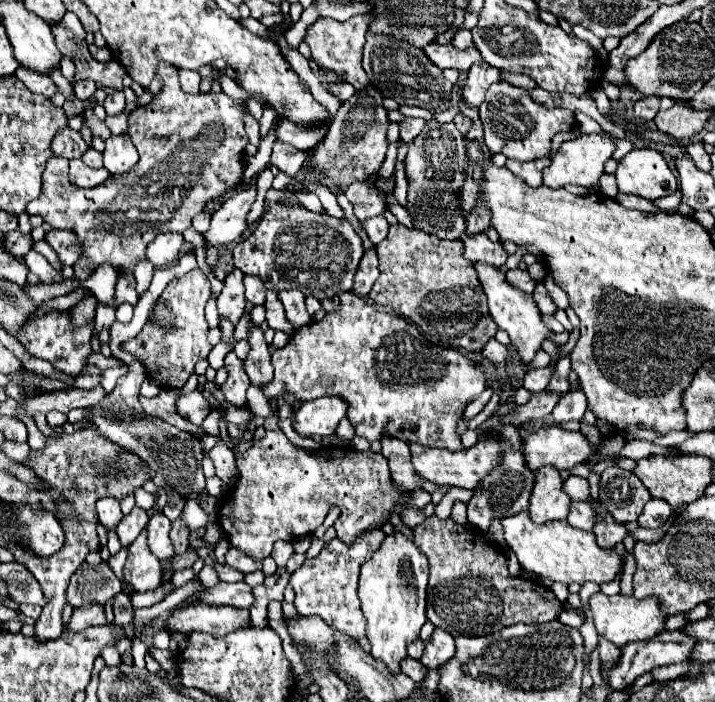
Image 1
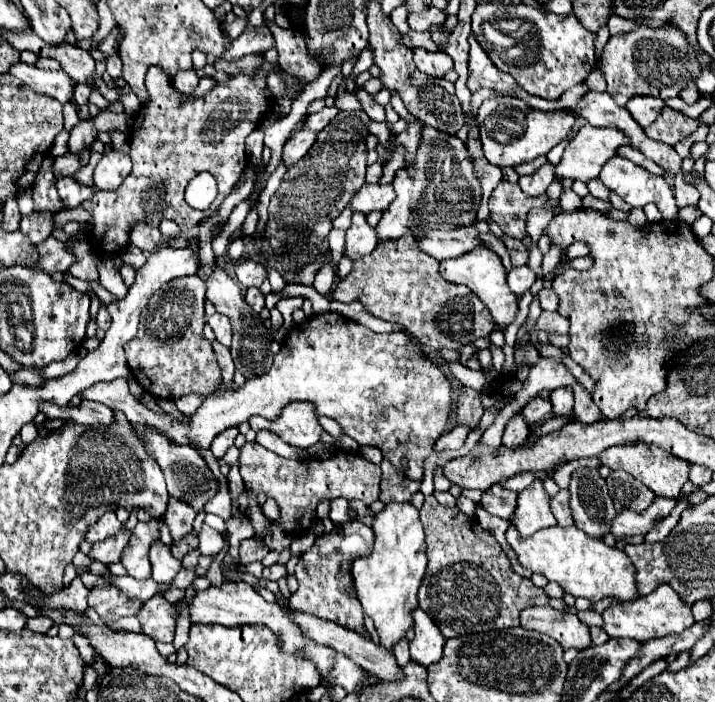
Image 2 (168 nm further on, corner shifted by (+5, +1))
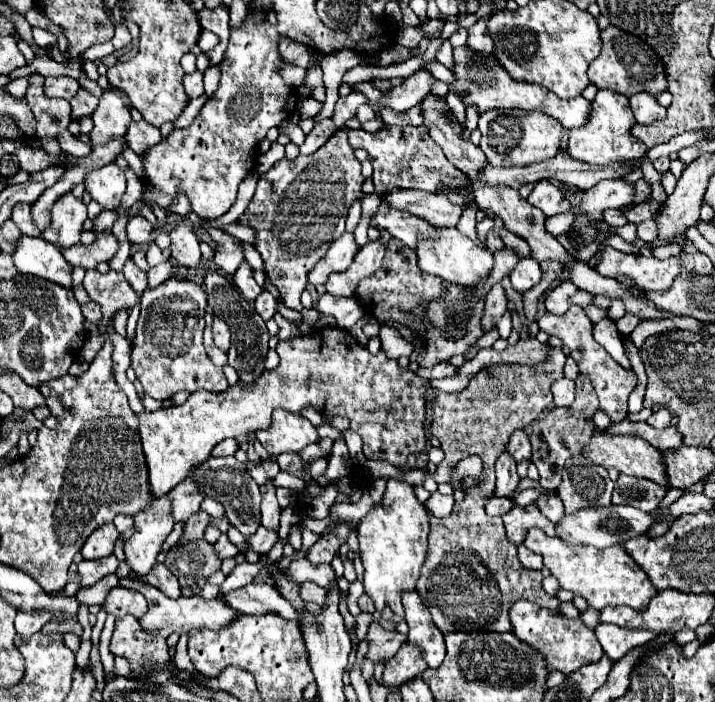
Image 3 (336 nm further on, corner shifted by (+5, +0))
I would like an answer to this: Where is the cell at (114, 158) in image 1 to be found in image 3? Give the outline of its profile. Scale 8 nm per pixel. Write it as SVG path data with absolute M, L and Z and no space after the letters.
M117 164L97 168L85 180L85 190L89 192L91 200L95 200L103 210L117 210L125 188L125 172Z

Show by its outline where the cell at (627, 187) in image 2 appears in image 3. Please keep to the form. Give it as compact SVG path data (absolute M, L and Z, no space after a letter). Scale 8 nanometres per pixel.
M603 180L589 188L581 198L581 212L593 222L603 220L603 212L609 208L621 208L633 200L633 186L623 180Z

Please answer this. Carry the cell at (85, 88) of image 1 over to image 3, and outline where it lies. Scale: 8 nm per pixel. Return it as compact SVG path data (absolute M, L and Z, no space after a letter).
M79 90L77 96L69 102L71 104L71 118L73 120L79 120L83 116L89 116L93 114L93 110L97 108L97 98L93 94L89 94L87 90Z

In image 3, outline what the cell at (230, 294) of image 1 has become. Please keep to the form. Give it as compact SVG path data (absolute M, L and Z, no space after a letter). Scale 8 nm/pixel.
M219 318L213 320L213 336L215 336L215 346L221 348L223 352L227 352L229 350L229 336L231 336L231 332L229 332L227 324L223 320L219 320Z

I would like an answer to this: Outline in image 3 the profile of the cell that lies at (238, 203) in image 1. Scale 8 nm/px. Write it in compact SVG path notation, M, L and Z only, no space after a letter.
M163 262L163 264L159 264L159 266L155 266L155 268L151 268L149 272L147 272L147 276L149 276L149 286L159 286L161 282L165 282L167 278L169 278L169 274L171 274L171 270L177 270L177 272L181 272L183 276L187 276L187 268L183 268L183 266L173 266L173 262Z

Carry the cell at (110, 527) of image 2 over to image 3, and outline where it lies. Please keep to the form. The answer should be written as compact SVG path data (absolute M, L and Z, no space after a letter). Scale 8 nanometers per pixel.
M113 522L99 526L99 530L95 530L81 548L83 560L99 560L99 558L111 556L117 538L119 538L119 532Z

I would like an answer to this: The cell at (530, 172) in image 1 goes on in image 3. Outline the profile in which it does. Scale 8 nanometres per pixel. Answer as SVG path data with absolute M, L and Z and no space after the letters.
M541 180L535 190L531 192L531 196L527 198L527 202L535 208L539 208L547 218L549 216L557 216L563 214L571 208L569 200L565 200L563 192L557 190L549 180Z

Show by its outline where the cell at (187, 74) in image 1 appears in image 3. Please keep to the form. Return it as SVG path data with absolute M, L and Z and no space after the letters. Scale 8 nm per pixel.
M193 72L185 74L185 92L189 98L199 98L203 94L203 72Z

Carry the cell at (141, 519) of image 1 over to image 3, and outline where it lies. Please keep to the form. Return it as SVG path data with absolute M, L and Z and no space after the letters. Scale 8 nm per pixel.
M107 556L107 560L83 560L77 566L77 574L81 576L79 588L89 588L95 586L101 578L107 574L113 574L119 566L119 560L115 556Z

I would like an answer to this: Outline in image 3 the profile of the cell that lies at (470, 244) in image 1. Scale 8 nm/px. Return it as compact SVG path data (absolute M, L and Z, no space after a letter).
M381 202L377 212L371 216L371 226L379 232L389 232L393 238L401 240L409 248L415 250L415 240L419 236L435 236L437 228L433 228L427 220L411 216L405 210L397 210L387 202Z

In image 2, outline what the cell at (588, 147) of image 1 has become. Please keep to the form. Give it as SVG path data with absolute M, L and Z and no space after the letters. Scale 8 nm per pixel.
M583 125L567 143L559 165L555 165L555 177L587 183L601 173L603 163L621 145L627 145L627 137L617 127Z

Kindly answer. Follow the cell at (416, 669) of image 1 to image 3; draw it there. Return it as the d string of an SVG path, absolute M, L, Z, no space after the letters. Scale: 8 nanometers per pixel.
M251 582L239 590L233 590L229 594L223 594L223 600L229 608L241 612L241 614L263 614L263 612L275 612L287 620L297 620L297 612L271 588L267 582Z

